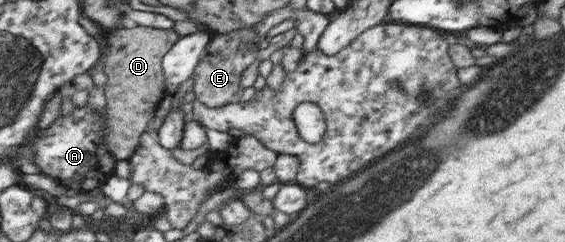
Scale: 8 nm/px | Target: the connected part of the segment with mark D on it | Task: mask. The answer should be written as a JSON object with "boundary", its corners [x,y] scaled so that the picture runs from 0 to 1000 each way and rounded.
{"boundary":[[[241,107],[237,116],[211,112],[189,161],[193,215],[184,236],[182,293],[191,331],[186,343],[189,393],[191,554],[188,591],[195,591],[195,624],[209,661],[230,661],[242,628],[262,508],[273,492],[280,426],[299,393],[296,376],[296,318],[288,285],[288,236],[312,186],[322,153],[308,120],[276,120],[271,112]]]}

